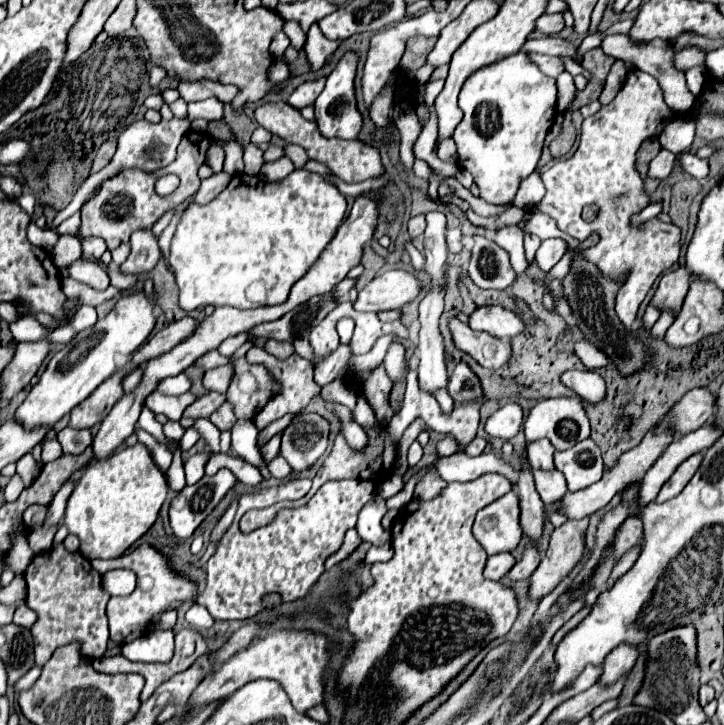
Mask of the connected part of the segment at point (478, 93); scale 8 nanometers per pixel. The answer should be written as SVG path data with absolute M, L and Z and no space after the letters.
M518 52L514 56L508 56L496 64L490 64L486 68L480 68L474 72L462 86L460 92L460 108L464 112L464 118L460 126L454 132L454 140L458 146L458 162L460 168L466 168L472 172L474 182L480 188L480 198L488 204L506 204L514 200L514 194L524 178L532 174L540 160L542 142L548 134L550 126L556 118L556 82L548 76L544 76L536 64L532 64L526 56L526 52Z

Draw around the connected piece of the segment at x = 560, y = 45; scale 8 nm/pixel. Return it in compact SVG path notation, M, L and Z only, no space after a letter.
M556 34L542 36L542 38L528 38L524 42L524 50L548 54L548 56L570 56L570 58L576 56L576 46L570 40L560 38Z

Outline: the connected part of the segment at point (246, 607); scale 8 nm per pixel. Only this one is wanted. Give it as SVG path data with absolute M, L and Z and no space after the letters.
M298 478L240 498L234 522L222 534L216 552L206 562L206 588L198 596L198 602L206 606L212 616L218 620L250 618L264 608L260 598L266 592L280 592L284 602L302 598L324 572L324 560L340 548L344 532L356 526L360 508L376 496L376 484L372 480L328 480L302 508L282 510L267 526L248 534L240 532L238 522L244 512L284 500L298 500L310 490L310 484L310 478Z

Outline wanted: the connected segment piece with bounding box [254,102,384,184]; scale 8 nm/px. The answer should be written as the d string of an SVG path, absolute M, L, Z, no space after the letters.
M266 102L262 106L258 106L254 110L254 118L256 122L266 128L268 132L284 138L290 144L298 144L306 150L308 158L324 162L332 174L336 174L340 180L344 182L364 182L368 178L376 178L384 172L382 168L382 160L380 160L380 152L378 148L374 148L370 142L364 142L360 138L354 140L342 140L342 138L326 138L320 134L316 120L306 120L300 110L296 110L294 106L286 104L286 102Z

